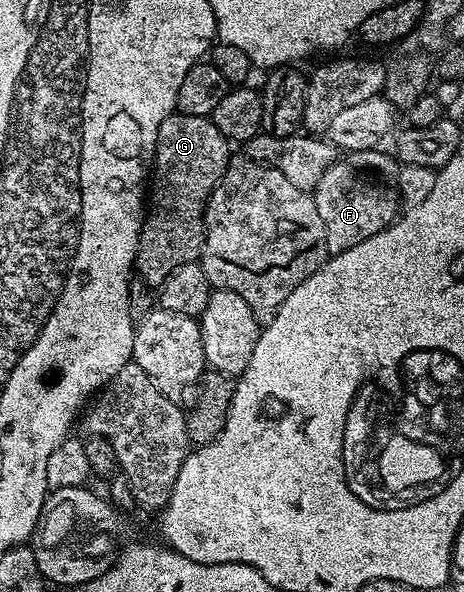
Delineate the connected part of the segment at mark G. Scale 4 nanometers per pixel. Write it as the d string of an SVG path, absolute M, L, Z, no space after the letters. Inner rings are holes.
M177 112L169 114L168 117L162 121L158 129L158 143L154 149L154 160L152 163L152 186L154 182L155 190L148 194L148 213L142 220L142 231L138 233L138 256L136 259L136 274L145 280L151 288L161 287L162 283L168 280L168 276L176 269L189 262L198 262L202 257L202 245L206 239L206 202L210 198L210 193L214 190L216 185L222 178L222 173L226 171L227 166L232 161L231 143L217 130L209 117L201 118L200 116L188 116L187 114L179 114Z

